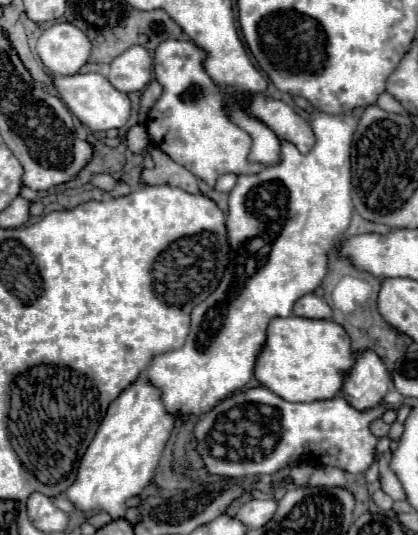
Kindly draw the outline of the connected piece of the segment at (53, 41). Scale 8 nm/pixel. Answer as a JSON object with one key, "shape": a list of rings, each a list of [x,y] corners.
{"shape":[[[54,24],[40,36],[36,52],[50,74],[78,74],[88,62],[92,42],[74,24]]]}

